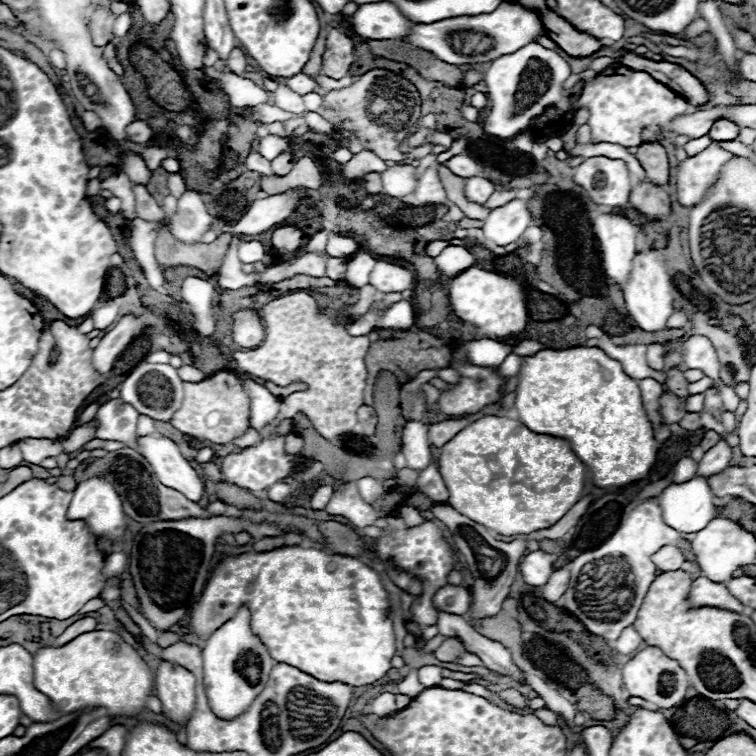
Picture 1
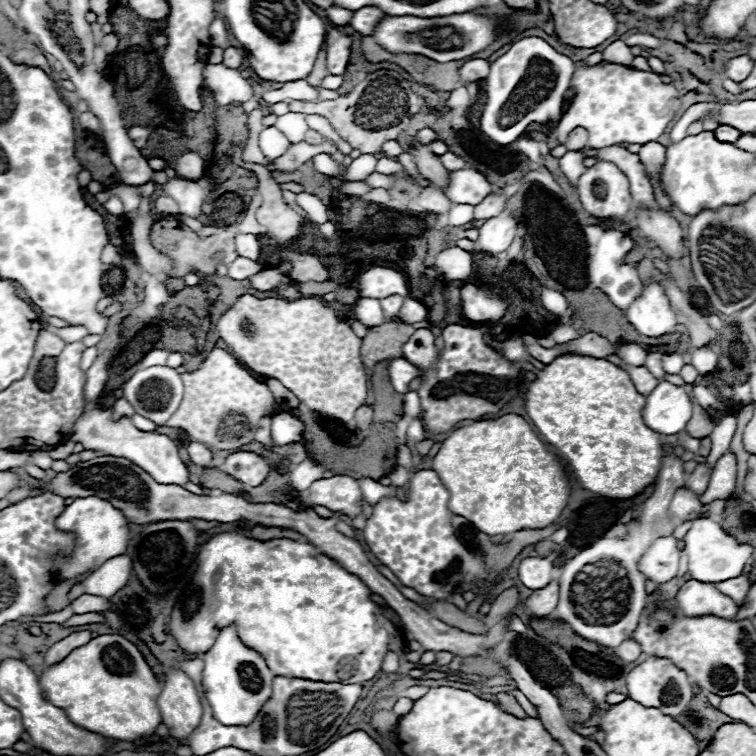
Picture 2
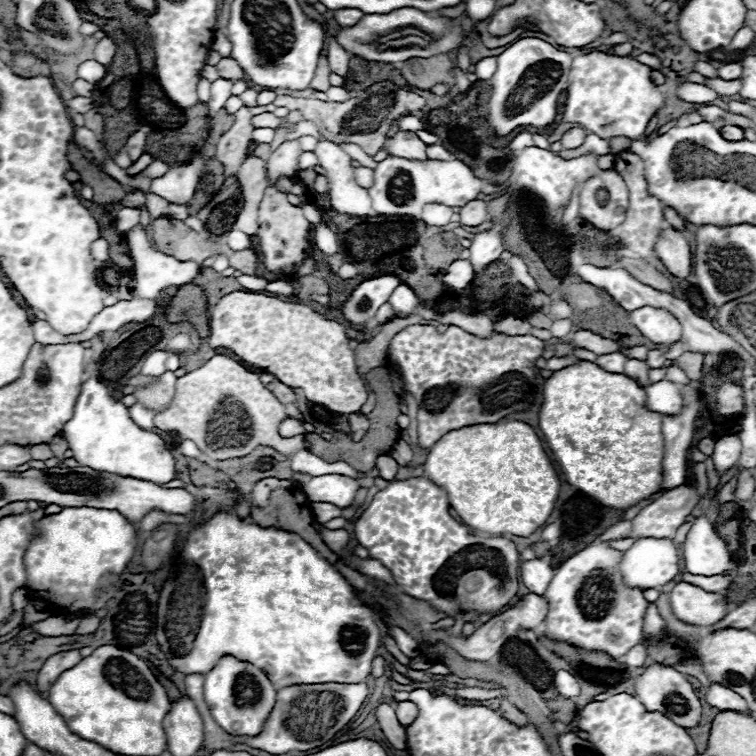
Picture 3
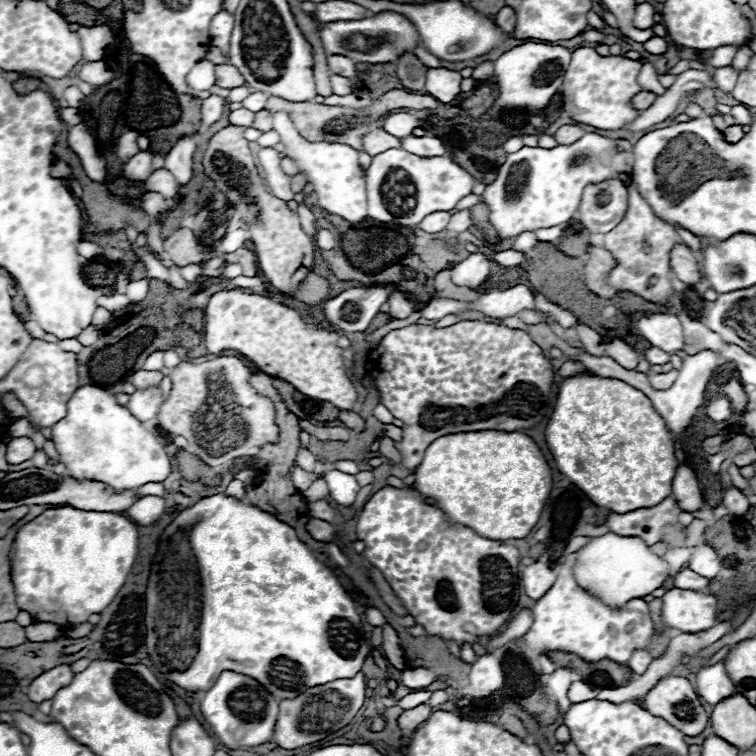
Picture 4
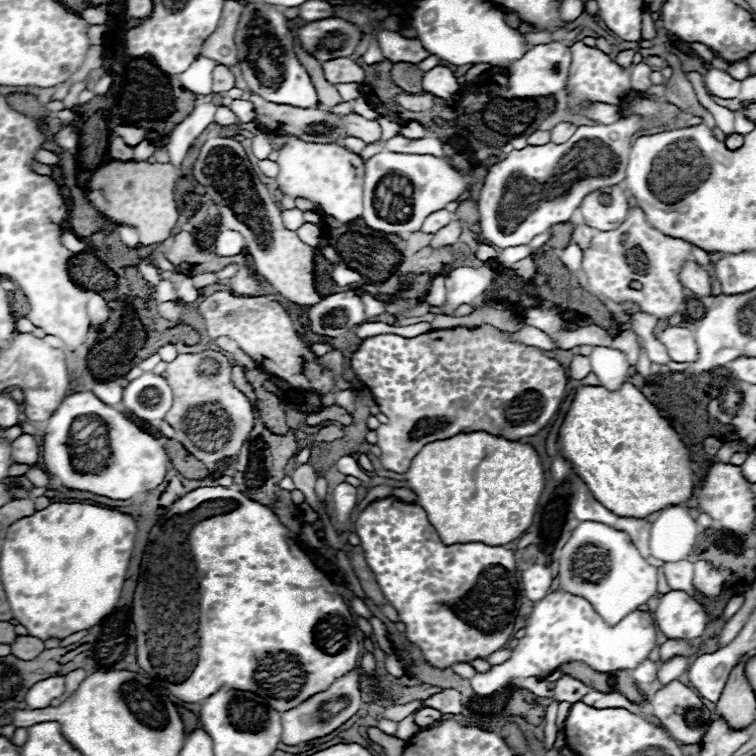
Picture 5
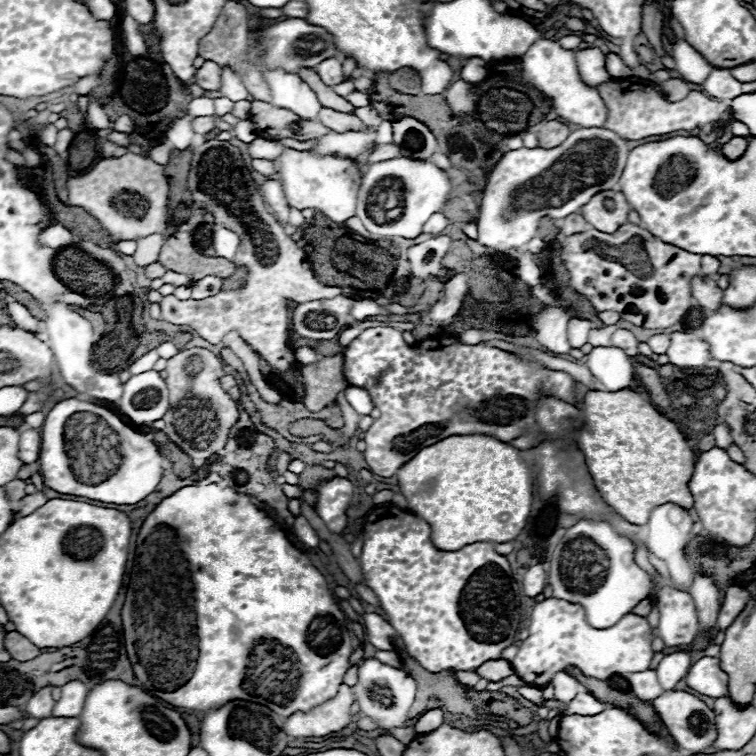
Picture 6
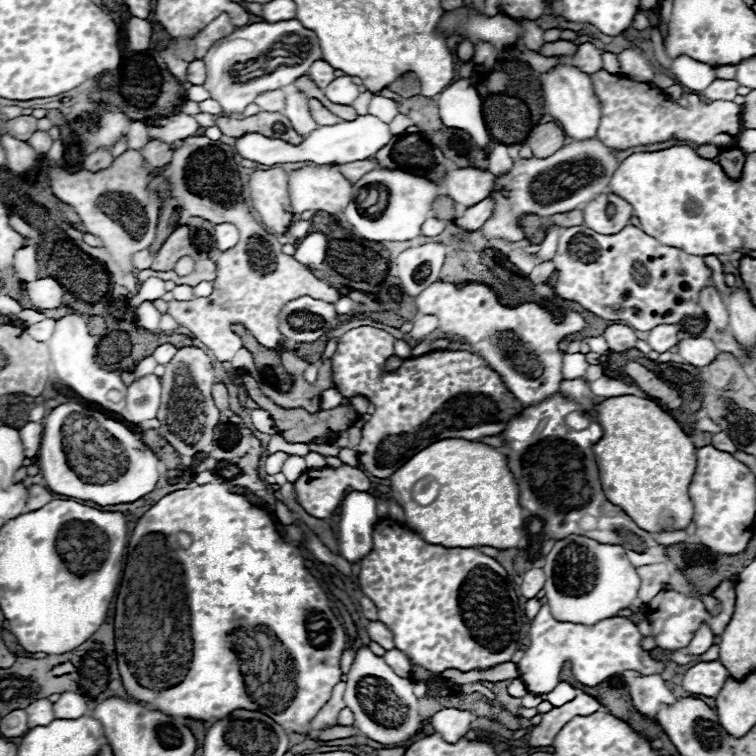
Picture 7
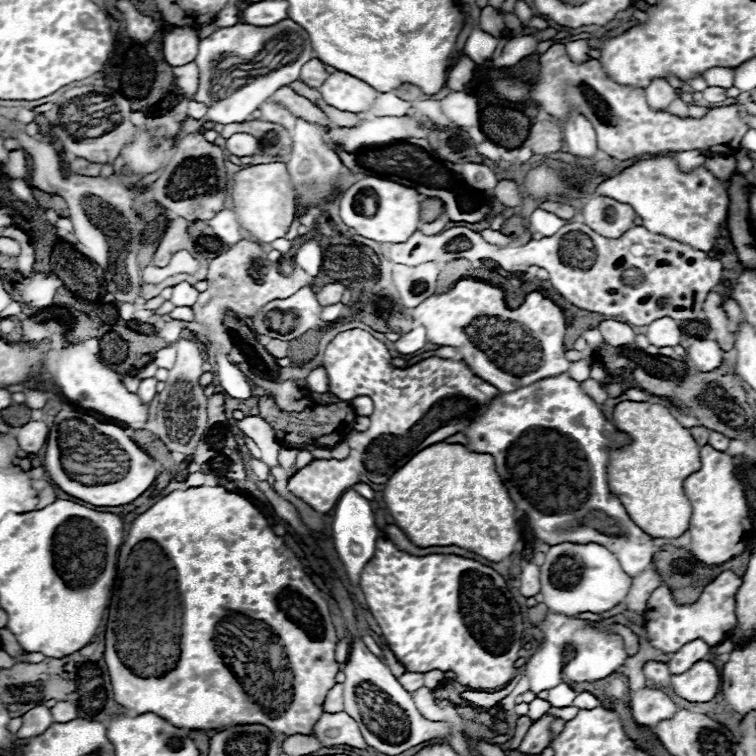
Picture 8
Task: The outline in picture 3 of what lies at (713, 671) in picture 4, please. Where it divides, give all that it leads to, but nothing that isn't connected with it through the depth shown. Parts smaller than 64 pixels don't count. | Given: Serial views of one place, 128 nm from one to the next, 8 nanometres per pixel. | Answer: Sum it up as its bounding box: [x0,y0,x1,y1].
[706,682,752,714]

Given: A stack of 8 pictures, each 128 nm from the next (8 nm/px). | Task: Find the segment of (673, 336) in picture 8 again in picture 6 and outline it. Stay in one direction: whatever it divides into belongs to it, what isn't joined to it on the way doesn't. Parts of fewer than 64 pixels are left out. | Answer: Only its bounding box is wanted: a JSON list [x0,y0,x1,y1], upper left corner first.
[648,334,670,354]

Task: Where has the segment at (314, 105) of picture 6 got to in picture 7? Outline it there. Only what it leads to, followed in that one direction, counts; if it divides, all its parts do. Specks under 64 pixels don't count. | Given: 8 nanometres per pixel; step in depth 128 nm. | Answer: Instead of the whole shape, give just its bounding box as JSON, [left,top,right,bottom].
[284,92,318,136]

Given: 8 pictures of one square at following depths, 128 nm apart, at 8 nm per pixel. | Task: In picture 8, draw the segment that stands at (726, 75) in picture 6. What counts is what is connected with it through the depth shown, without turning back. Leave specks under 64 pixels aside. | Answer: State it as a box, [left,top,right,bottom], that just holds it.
[702,88,728,104]

